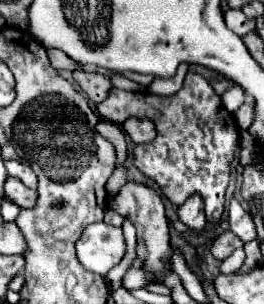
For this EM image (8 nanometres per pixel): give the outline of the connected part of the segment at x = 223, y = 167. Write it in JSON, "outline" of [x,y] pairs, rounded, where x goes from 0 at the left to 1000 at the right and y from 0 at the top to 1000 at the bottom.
{"outline":[[[708,240],[686,299],[648,319],[428,286],[413,319],[367,345],[367,372],[428,405],[458,405],[504,378],[572,391],[595,418],[595,451],[557,477],[511,477],[504,543],[549,582],[580,589],[655,674],[693,674],[701,655],[739,635],[761,641],[784,727],[830,734],[852,674],[852,622],[867,609],[867,543],[905,477],[905,431],[883,378],[845,352],[837,319],[784,260],[746,240]]]}

